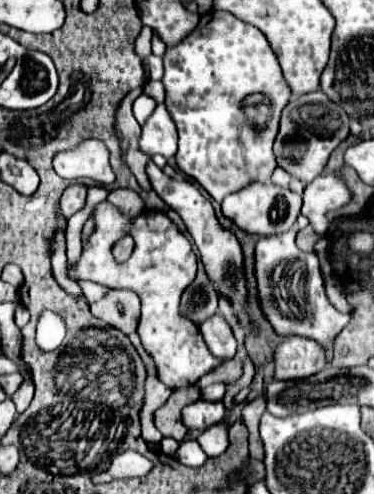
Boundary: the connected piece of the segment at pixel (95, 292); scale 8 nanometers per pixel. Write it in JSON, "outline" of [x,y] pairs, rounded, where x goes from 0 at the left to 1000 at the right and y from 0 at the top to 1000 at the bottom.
{"outline":[[[211,567],[211,579],[217,579],[217,587],[222,587],[222,599],[233,603],[233,611],[238,615],[249,615],[249,611],[259,611],[265,603],[275,603],[275,595],[286,591],[286,583],[275,583],[270,575],[254,575],[254,571],[222,571],[222,567]]]}

